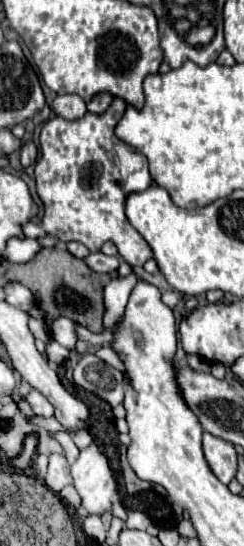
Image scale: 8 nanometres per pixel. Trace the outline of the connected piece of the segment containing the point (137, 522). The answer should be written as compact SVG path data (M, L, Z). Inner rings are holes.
M129 510L127 512L127 522L125 526L127 528L137 528L137 530L145 530L149 526L149 516L145 516L145 512L139 512L139 510Z

